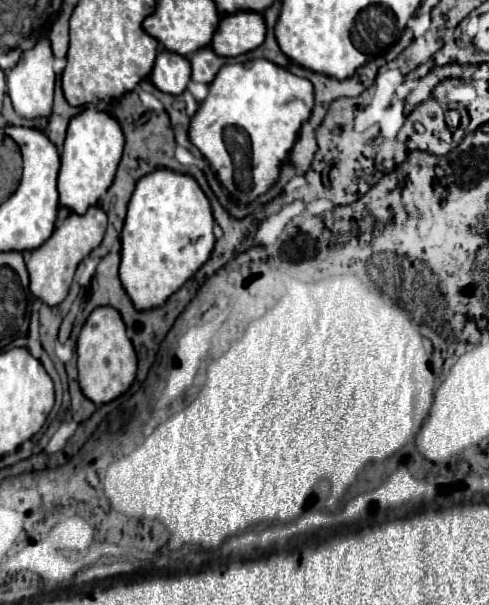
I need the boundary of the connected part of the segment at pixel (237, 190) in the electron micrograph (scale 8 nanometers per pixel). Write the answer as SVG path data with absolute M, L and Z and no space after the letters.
M254 59L246 65L224 65L218 71L218 77L210 83L208 97L198 107L194 121L190 121L190 141L208 159L228 195L236 203L248 205L278 181L280 169L290 157L290 149L294 147L302 123L310 119L312 107L314 93L310 81L292 75L290 71L270 63L268 59Z

